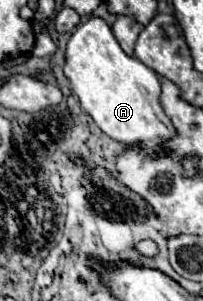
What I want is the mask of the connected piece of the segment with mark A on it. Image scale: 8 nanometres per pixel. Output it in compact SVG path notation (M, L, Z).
M91 17L77 25L67 41L65 77L81 101L81 107L93 117L103 133L123 145L143 143L145 153L155 153L157 145L165 143L175 133L169 117L159 105L159 77L137 57L123 53L111 27L101 17Z

